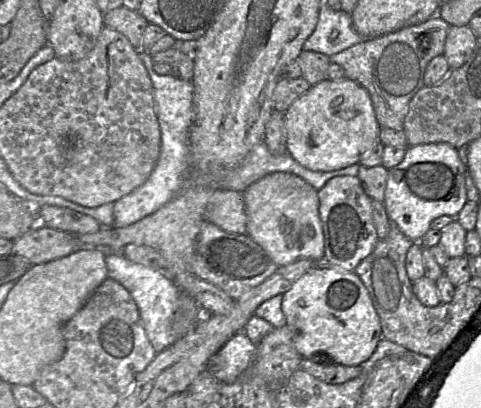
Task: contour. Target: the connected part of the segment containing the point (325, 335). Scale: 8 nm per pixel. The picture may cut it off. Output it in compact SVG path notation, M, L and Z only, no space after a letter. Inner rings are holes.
M316 266L282 295L281 309L302 358L331 357L339 365L358 366L371 357L383 338L380 317L354 271Z

